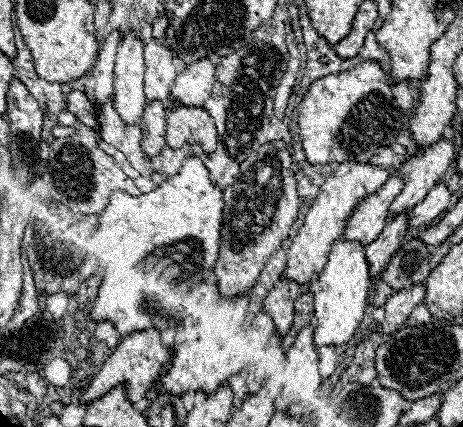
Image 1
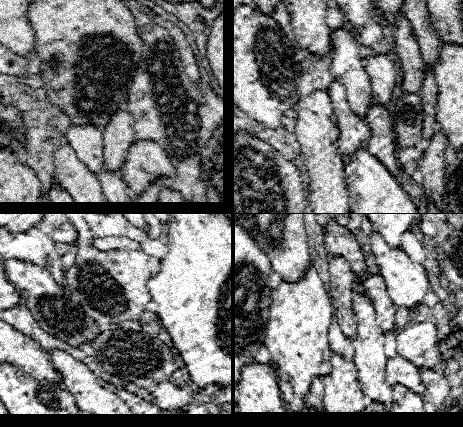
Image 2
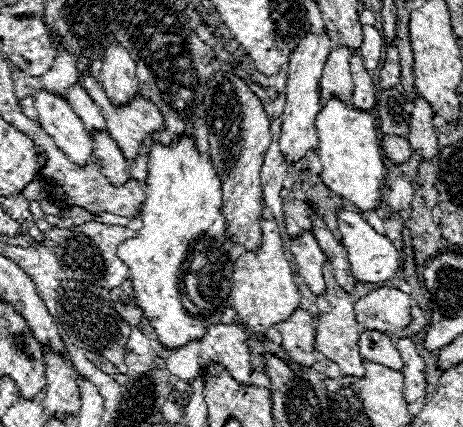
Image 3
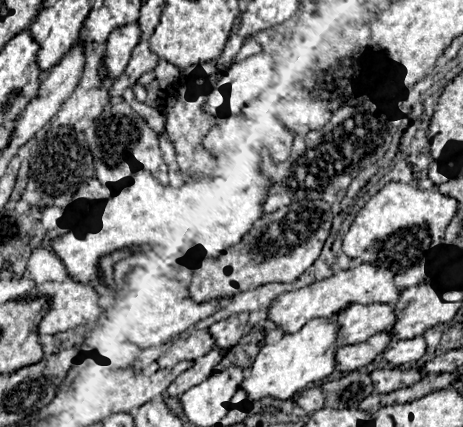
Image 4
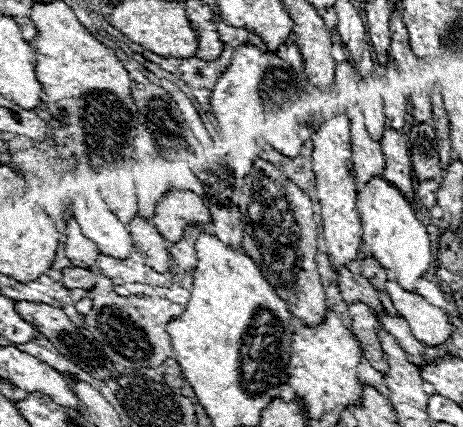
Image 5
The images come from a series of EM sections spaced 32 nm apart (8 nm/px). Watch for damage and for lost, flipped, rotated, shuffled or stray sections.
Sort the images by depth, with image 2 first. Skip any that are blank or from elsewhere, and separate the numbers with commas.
2, 5, 1, 4, 3

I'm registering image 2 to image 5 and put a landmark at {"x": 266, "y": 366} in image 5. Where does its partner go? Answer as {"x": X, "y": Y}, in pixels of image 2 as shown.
{"x": 245, "y": 320}

